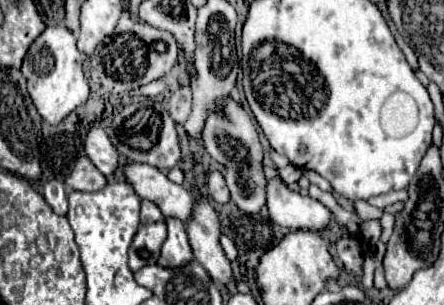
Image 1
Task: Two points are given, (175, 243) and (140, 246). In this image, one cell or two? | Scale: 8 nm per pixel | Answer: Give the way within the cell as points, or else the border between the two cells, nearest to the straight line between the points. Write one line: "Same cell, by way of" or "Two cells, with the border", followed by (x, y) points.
Two cells, with the border (157, 264), (157, 261), (160, 257), (161, 245), (163, 244), (163, 241), (165, 241), (166, 239), (166, 225), (164, 220)

